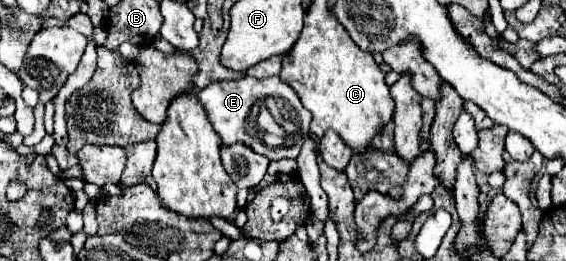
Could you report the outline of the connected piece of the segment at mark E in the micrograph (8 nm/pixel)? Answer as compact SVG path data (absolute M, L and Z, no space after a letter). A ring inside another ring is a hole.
M244 76L236 82L234 80L232 82L212 82L208 88L198 92L198 98L204 104L216 134L220 136L222 144L226 144L226 146L242 142L246 146L252 146L252 150L256 154L262 154L268 160L282 160L282 158L296 160L304 140L308 138L310 112L302 106L296 92L288 84L284 84L278 76L264 78L264 80ZM266 98L276 100L278 114L268 110ZM264 112L270 114L268 122L260 120L260 118L264 118Z

